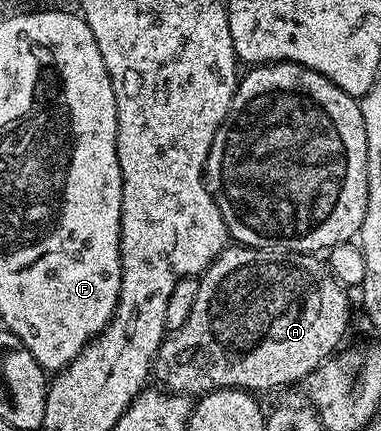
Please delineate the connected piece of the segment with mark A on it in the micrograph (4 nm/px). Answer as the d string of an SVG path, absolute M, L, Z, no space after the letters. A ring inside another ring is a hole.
M240 245L226 246L225 250L215 257L215 261L205 270L199 279L199 293L195 297L195 305L191 305L191 317L179 325L179 329L168 332L161 340L161 346L157 349L157 356L153 358L152 374L162 388L178 395L200 397L209 394L210 391L221 391L224 387L237 387L241 391L250 393L262 393L261 391L273 391L276 387L285 387L288 383L297 383L308 380L311 372L320 367L326 359L330 358L338 350L341 337L349 325L349 299L346 288L342 287L330 272L324 262L321 263L316 254L307 255L276 255L259 249L251 249Z

